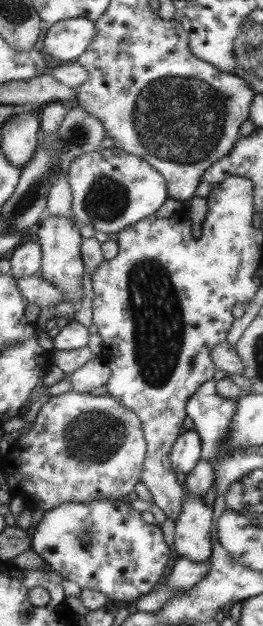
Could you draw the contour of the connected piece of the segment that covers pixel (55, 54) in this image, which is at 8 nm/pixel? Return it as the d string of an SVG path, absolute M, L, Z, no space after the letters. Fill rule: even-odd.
M89 19L60 20L47 29L42 50L53 58L70 63L86 51L94 34L94 22Z

